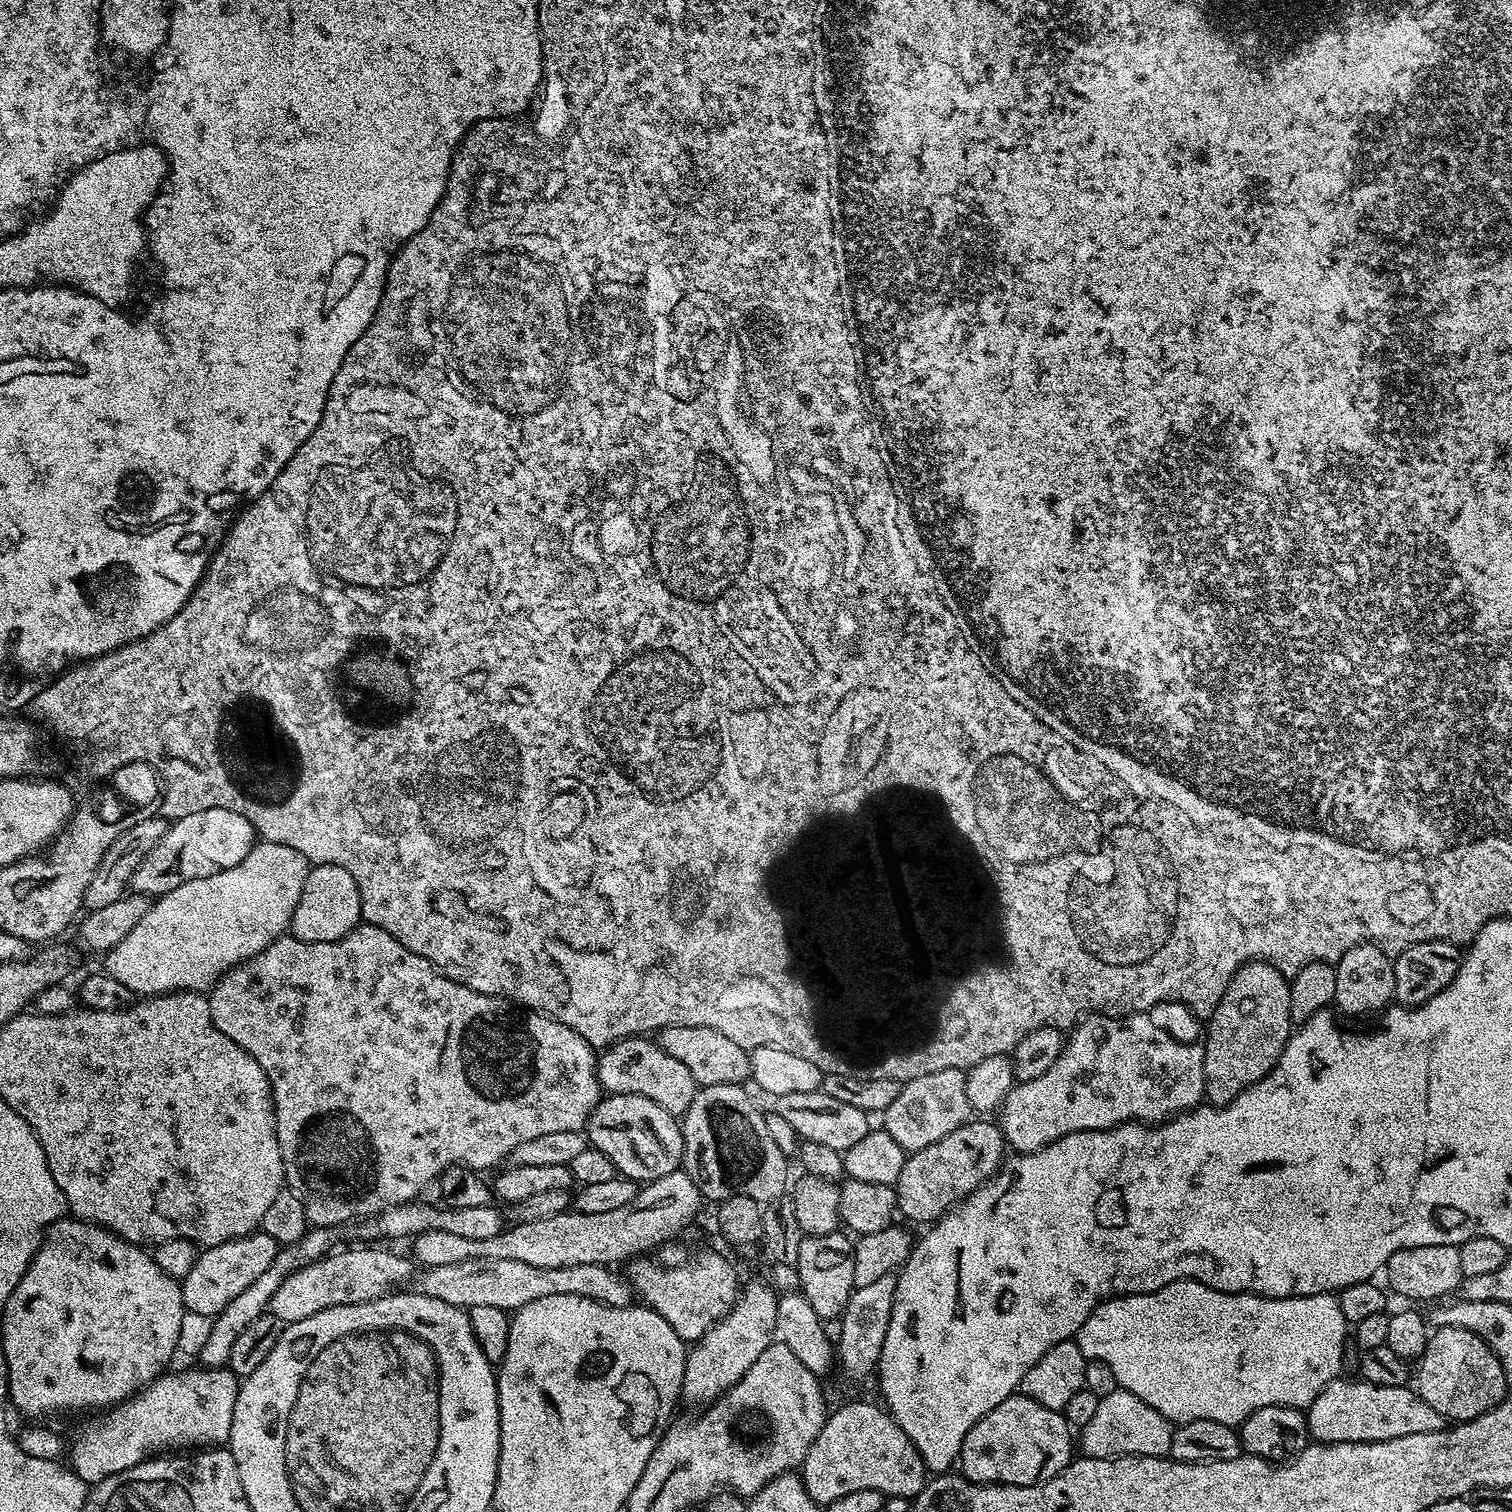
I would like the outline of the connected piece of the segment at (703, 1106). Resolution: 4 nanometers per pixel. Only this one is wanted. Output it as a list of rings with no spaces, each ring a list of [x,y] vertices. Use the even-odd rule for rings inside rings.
[[[728,1083],[697,1089],[694,1101],[681,1119],[684,1150],[682,1168],[707,1201],[710,1199],[721,1202],[736,1194],[767,1204],[785,1195],[789,1187],[789,1157],[782,1154],[782,1150],[776,1145],[766,1127],[764,1112],[756,1106],[745,1090],[743,1085]]]

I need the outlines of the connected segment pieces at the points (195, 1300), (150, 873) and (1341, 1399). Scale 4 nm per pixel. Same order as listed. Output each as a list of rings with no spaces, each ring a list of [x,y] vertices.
[[[257,1230],[237,1240],[222,1242],[213,1248],[204,1248],[197,1255],[190,1274],[186,1274],[182,1281],[185,1309],[191,1315],[193,1312],[196,1316],[216,1317],[246,1286],[250,1286],[265,1273],[270,1262],[274,1260],[277,1249],[276,1240],[263,1230]]]
[[[207,808],[206,810],[198,810],[194,814],[186,814],[181,820],[169,823],[166,834],[162,834],[158,846],[154,846],[154,850],[150,850],[150,854],[144,856],[138,870],[134,870],[130,885],[131,891],[137,896],[149,898],[165,896],[170,890],[174,890],[194,878],[206,878],[210,874],[230,870],[230,866],[238,866],[238,862],[242,862],[242,858],[246,858],[246,854],[250,854],[250,850],[257,843],[255,826],[234,810]]]
[[[1363,1378],[1331,1380],[1314,1398],[1314,1402],[1306,1410],[1308,1417],[1308,1434],[1313,1441],[1321,1444],[1341,1444],[1342,1442],[1382,1442],[1390,1438],[1406,1438],[1406,1434],[1430,1434],[1446,1427],[1446,1421],[1434,1406],[1421,1398],[1419,1392],[1408,1386],[1382,1386],[1371,1384]]]

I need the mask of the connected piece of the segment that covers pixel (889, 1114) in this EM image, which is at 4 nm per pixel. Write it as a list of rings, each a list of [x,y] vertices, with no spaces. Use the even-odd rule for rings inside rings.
[[[958,1068],[934,1070],[934,1074],[922,1074],[922,1078],[914,1078],[901,1087],[898,1098],[894,1098],[882,1114],[882,1128],[904,1148],[905,1153],[911,1154],[967,1124],[971,1112],[966,1098],[965,1073]]]

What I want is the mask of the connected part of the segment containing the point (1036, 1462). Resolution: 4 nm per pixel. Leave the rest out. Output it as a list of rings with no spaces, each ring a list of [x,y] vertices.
[[[1019,1394],[1007,1396],[990,1414],[986,1414],[966,1434],[962,1442],[959,1471],[972,1484],[1013,1484],[1014,1486],[1030,1486],[1049,1480],[1051,1476],[1057,1476],[1062,1469],[1072,1463],[1072,1442],[1074,1446],[1074,1432],[1070,1427],[1063,1412],[1055,1412],[1046,1406],[1038,1406],[1034,1398],[1026,1398]]]

